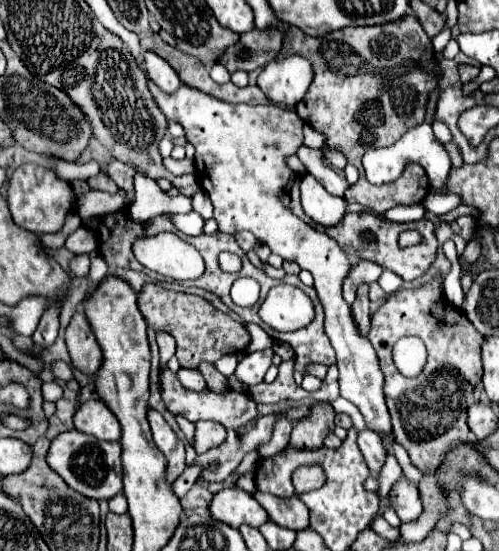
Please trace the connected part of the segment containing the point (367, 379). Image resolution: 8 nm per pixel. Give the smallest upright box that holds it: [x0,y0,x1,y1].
[147,79,391,433]

